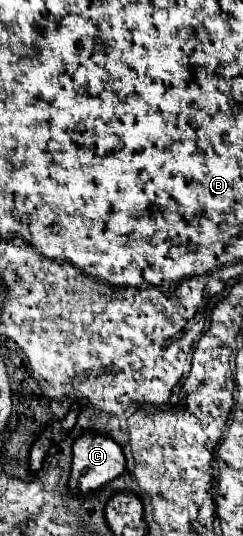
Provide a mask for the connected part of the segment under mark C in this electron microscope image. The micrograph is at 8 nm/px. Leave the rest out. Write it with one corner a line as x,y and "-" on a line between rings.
84,433
74,441
74,463
70,475
70,491
74,495
88,495
106,481
122,475
126,459
122,447
100,433

